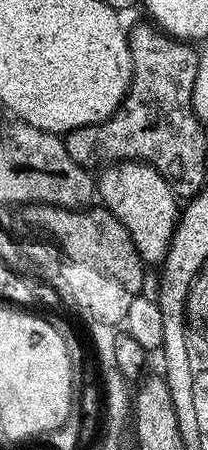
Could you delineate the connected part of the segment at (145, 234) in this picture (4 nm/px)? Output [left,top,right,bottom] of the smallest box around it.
[96,161,180,266]

